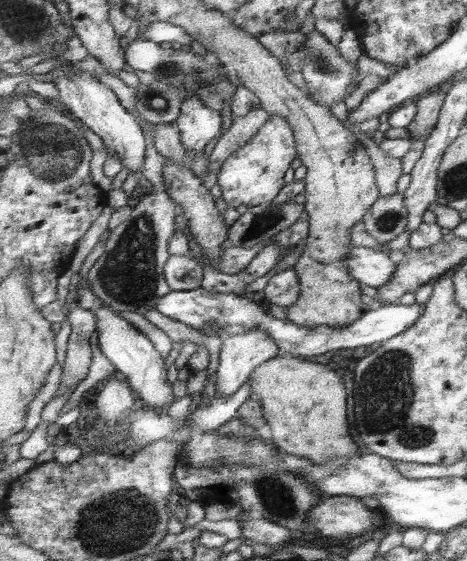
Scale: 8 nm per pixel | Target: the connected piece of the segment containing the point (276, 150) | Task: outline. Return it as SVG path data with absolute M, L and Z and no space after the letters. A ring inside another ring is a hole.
M272 115L259 133L229 157L221 167L218 184L222 187L222 196L228 203L228 208L271 204L285 187L285 173L293 167L293 159L298 157L296 145L295 129L288 122L288 118Z

